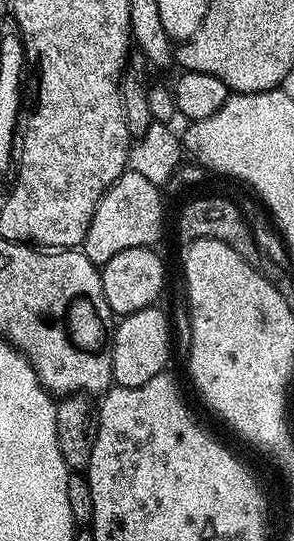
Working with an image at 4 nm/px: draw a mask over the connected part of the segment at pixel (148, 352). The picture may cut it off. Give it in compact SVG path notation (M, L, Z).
M159 305L141 309L132 315L122 316L114 324L111 337L113 365L111 377L114 386L136 387L145 385L145 381L164 374L171 359L171 323Z

